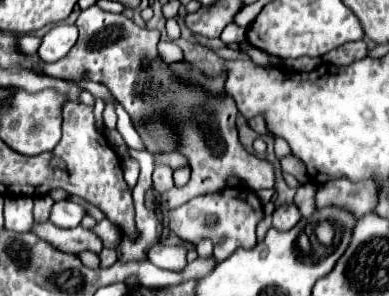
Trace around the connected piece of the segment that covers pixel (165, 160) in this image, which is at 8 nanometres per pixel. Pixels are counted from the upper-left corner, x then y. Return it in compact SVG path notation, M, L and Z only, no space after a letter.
M157 152L157 154L155 154L155 166L157 166L157 164L167 164L167 166L171 166L173 170L183 168L183 166L189 166L187 158L181 156L179 152Z

